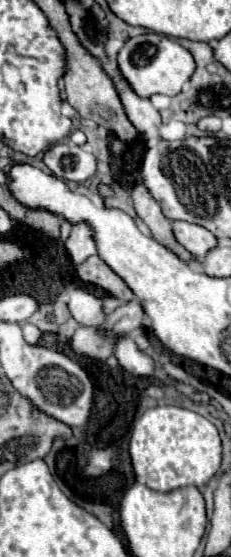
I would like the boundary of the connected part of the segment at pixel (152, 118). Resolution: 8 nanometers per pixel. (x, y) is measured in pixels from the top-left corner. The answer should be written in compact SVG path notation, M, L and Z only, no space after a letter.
M115 70L115 74L107 76L115 82L117 94L121 98L121 104L125 108L125 114L129 118L129 122L145 136L145 138L159 138L159 126L161 126L161 116L159 112L153 108L153 104L147 98L141 98L135 94L135 90L131 88L131 84L121 76L119 70Z

